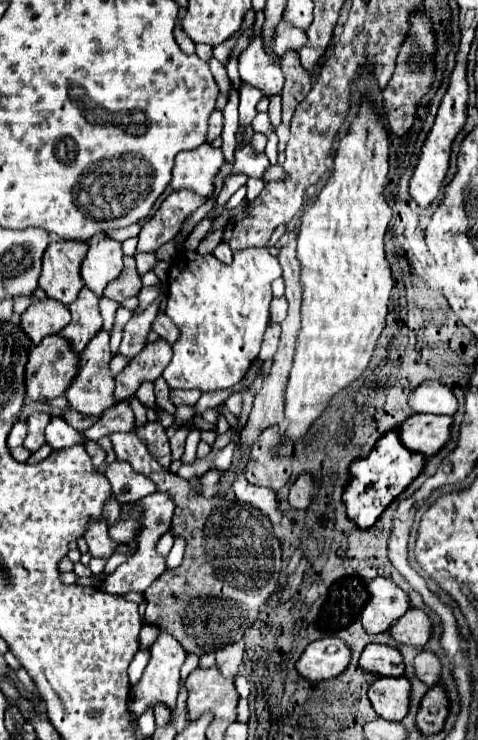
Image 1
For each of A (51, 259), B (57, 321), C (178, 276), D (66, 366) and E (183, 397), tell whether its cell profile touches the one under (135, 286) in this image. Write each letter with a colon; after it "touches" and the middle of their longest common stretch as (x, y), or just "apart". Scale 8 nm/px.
A: apart
B: apart
C: apart
D: apart
E: apart

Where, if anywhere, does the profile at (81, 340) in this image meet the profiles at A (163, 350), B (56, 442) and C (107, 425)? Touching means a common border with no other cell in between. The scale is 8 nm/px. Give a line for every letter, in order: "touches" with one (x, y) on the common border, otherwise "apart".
A: apart
B: apart
C: apart

